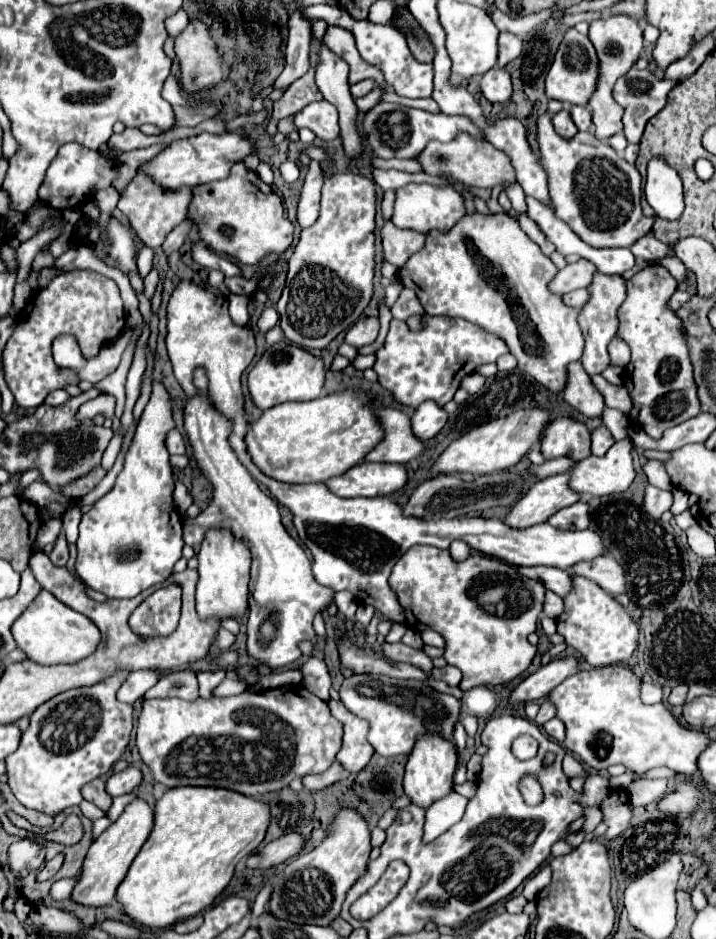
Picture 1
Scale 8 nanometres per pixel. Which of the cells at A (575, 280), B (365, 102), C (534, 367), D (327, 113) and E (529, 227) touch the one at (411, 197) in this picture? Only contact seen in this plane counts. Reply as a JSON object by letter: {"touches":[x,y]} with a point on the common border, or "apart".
{"A":"apart","B":"apart","C":{"touches":[448,229]},"D":"apart","E":"apart"}

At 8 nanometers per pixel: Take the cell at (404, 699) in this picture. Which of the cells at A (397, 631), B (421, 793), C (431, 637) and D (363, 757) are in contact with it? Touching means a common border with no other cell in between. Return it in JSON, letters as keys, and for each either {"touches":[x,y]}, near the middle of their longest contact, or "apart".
{"A":"apart","B":{"touches":[429,734]},"C":"apart","D":{"touches":[364,720]}}

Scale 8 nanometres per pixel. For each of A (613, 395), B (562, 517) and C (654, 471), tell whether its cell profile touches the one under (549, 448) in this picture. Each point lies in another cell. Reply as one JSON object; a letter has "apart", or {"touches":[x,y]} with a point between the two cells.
{"A":"apart","B":"apart","C":"apart"}

